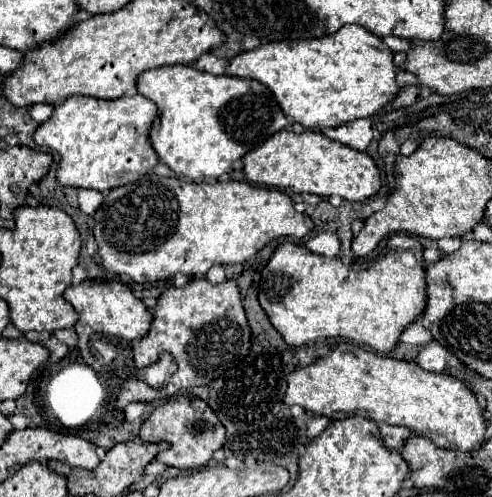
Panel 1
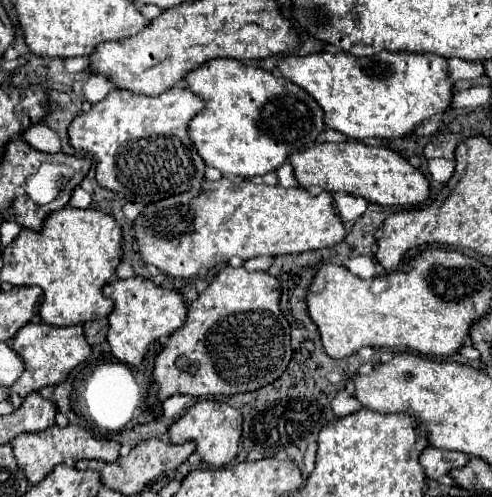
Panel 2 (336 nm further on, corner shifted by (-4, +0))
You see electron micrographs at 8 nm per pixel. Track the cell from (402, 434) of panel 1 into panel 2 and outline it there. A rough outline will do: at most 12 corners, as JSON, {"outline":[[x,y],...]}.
{"outline":[[428,447],[420,463],[430,479],[464,467],[464,453]]}

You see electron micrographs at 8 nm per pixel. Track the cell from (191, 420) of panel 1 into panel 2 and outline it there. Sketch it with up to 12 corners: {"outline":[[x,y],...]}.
{"outline":[[198,401],[168,429],[172,443],[196,441],[202,461],[228,465],[242,413]]}

